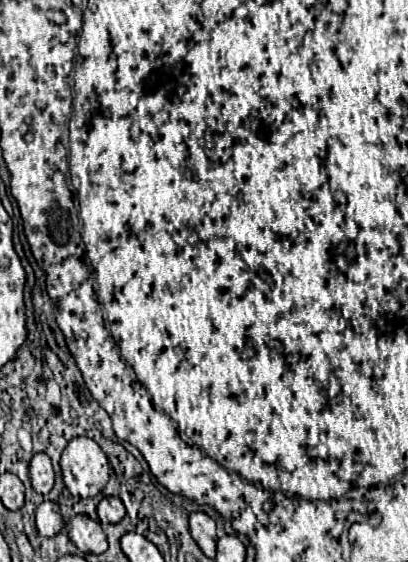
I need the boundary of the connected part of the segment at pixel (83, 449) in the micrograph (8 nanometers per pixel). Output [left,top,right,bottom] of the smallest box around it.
[61,438,109,498]

